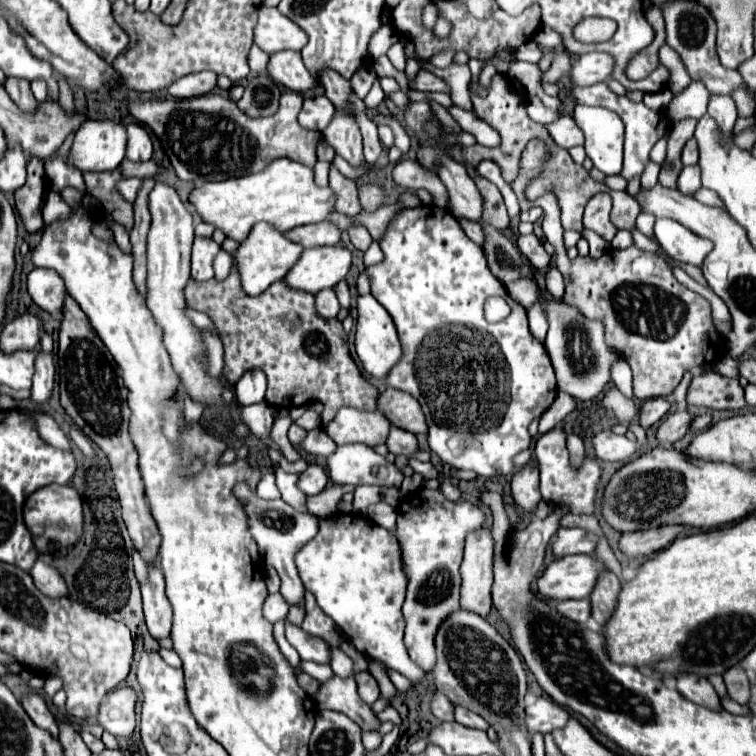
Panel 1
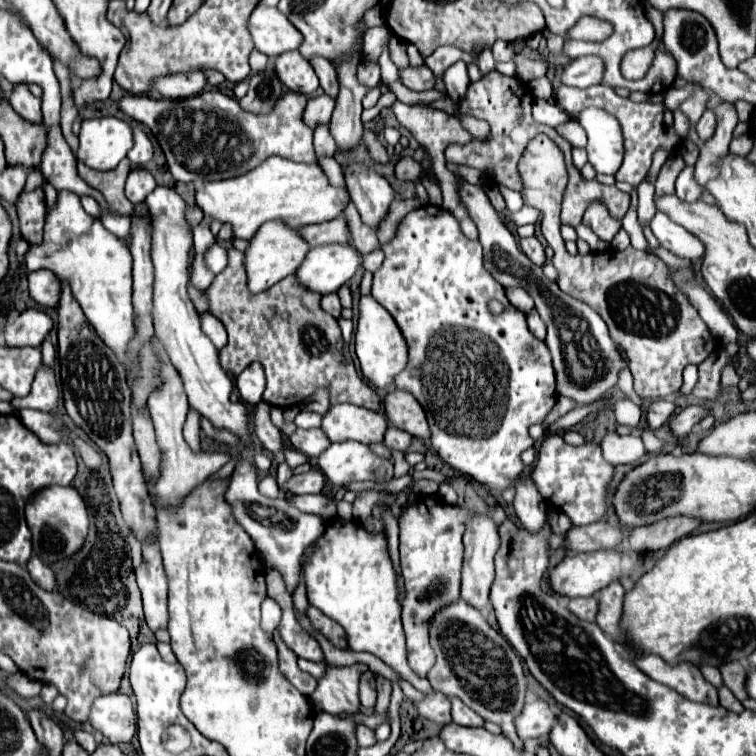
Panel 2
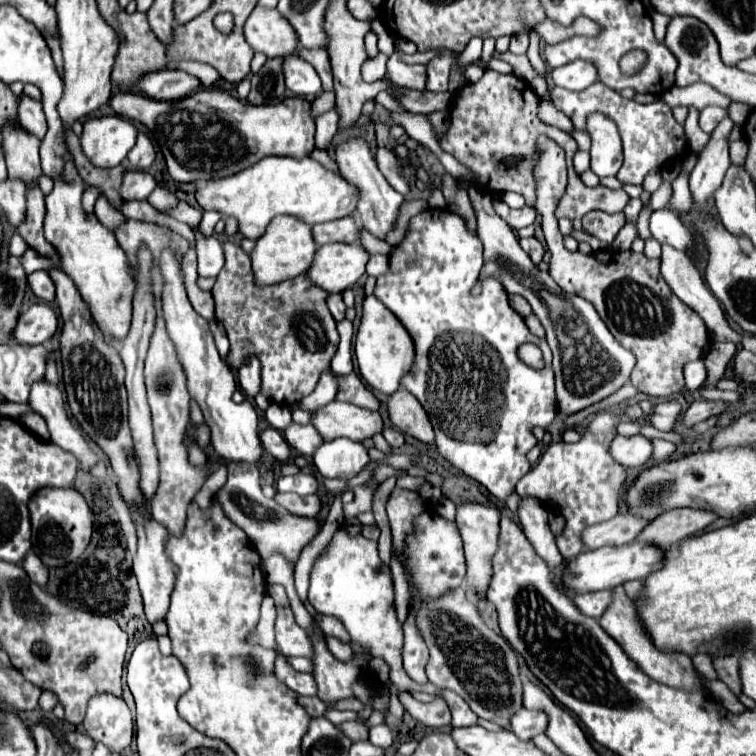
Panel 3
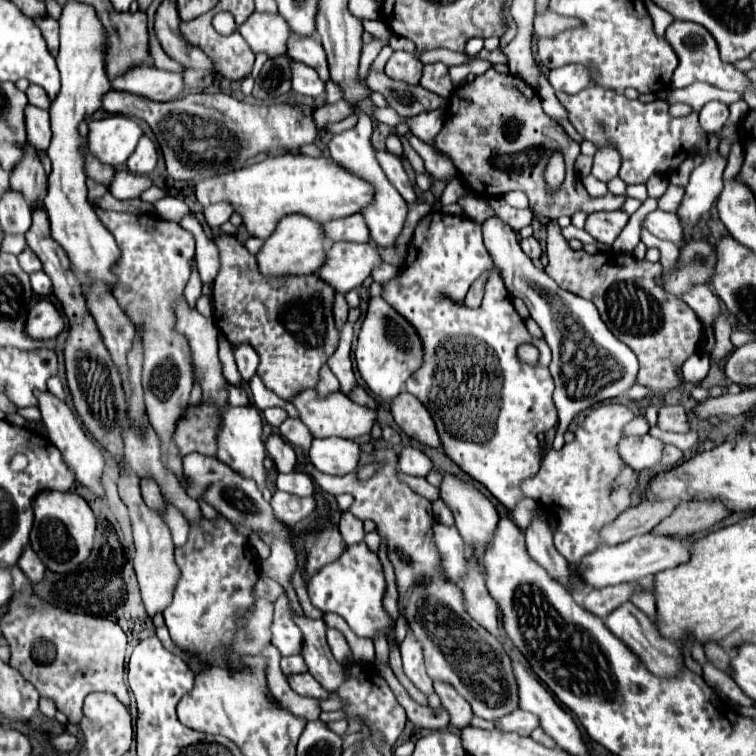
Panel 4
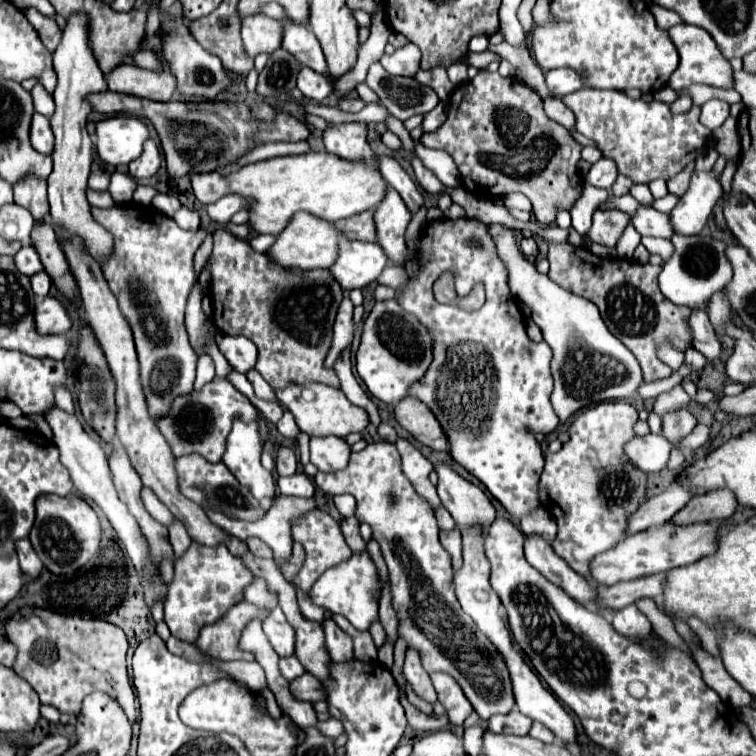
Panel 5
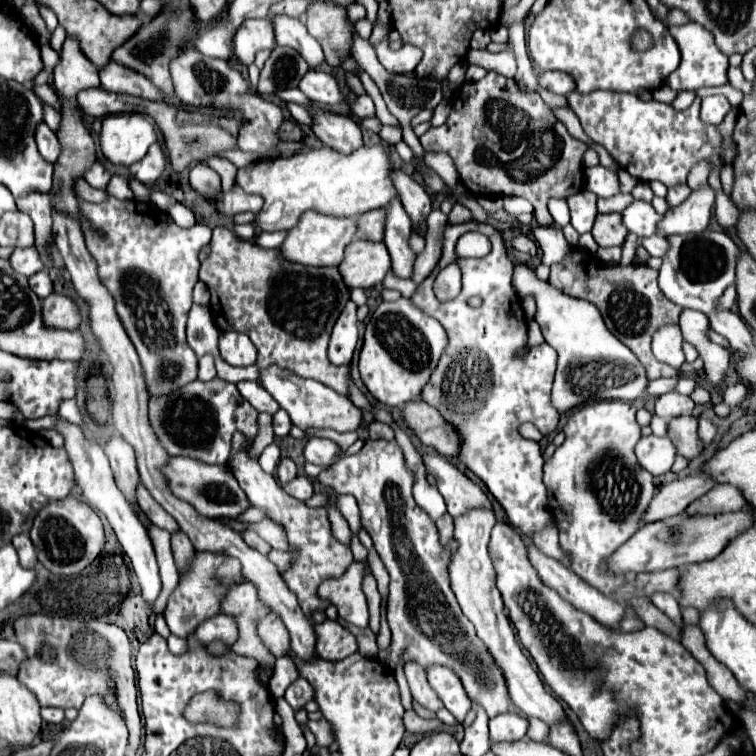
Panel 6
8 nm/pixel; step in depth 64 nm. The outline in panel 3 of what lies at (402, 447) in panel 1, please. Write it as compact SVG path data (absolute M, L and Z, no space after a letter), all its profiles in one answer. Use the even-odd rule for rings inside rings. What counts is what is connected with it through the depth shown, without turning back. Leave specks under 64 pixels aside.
M386 428L386 430L384 430L384 438L386 438L386 442L388 442L392 448L400 448L400 446L404 446L404 434L398 432L398 430Z

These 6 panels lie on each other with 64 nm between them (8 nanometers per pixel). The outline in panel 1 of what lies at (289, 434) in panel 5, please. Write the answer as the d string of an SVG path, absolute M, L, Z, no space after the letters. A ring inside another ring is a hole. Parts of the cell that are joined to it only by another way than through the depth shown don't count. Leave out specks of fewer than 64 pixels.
M322 428L310 430L302 442L302 450L322 456L322 458L330 456L330 452L334 452L334 448L338 448L338 446L334 444L334 440L330 440L330 436L326 432L322 432Z

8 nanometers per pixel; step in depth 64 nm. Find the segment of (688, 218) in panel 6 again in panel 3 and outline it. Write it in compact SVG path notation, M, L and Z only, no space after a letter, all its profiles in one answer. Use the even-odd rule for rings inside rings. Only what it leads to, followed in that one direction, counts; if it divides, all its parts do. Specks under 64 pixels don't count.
M726 116L722 124L712 132L708 144L698 154L698 162L690 172L690 190L696 206L704 206L714 190L722 184L722 178L730 166L728 158L728 136L734 122Z

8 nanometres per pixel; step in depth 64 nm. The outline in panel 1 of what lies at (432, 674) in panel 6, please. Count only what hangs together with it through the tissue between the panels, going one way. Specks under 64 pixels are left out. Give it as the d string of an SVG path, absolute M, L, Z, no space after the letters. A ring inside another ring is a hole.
M456 706L456 722L462 724L462 726L470 726L470 728L478 728L478 730L488 730L490 726L486 724L484 718L480 718L478 714L462 708L462 706Z

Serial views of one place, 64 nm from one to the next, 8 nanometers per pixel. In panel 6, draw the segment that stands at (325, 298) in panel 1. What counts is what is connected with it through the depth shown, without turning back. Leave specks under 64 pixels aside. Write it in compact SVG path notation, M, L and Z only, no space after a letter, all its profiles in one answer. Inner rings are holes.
M352 300L346 302L340 318L334 324L330 348L328 348L328 360L332 364L348 364L352 360L354 348L358 342L358 326L356 326L356 304Z

